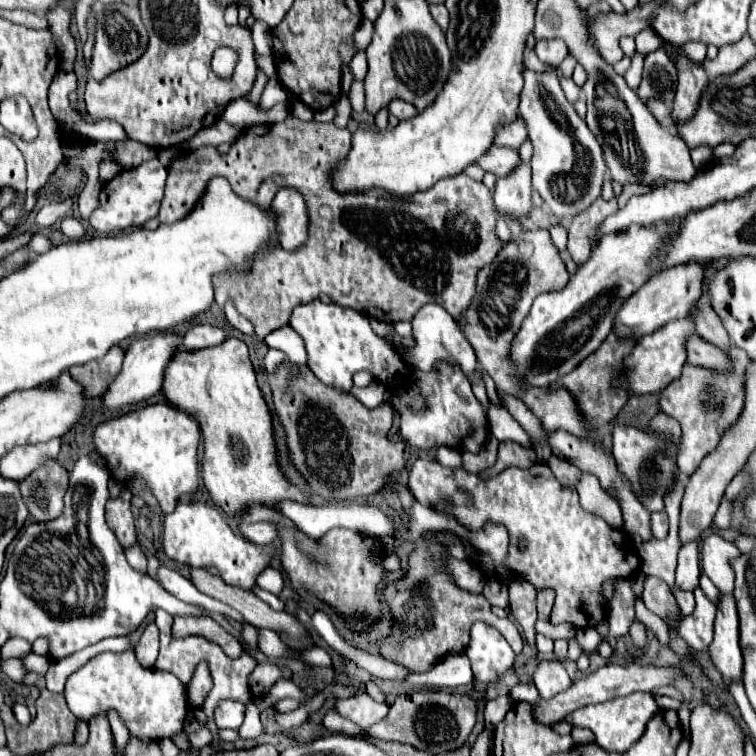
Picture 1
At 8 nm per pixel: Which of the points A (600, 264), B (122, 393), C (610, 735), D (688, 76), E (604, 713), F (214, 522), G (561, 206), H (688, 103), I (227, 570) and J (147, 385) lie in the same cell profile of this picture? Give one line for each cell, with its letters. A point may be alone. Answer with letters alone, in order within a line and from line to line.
A
B J
C E
D H
F I
G

